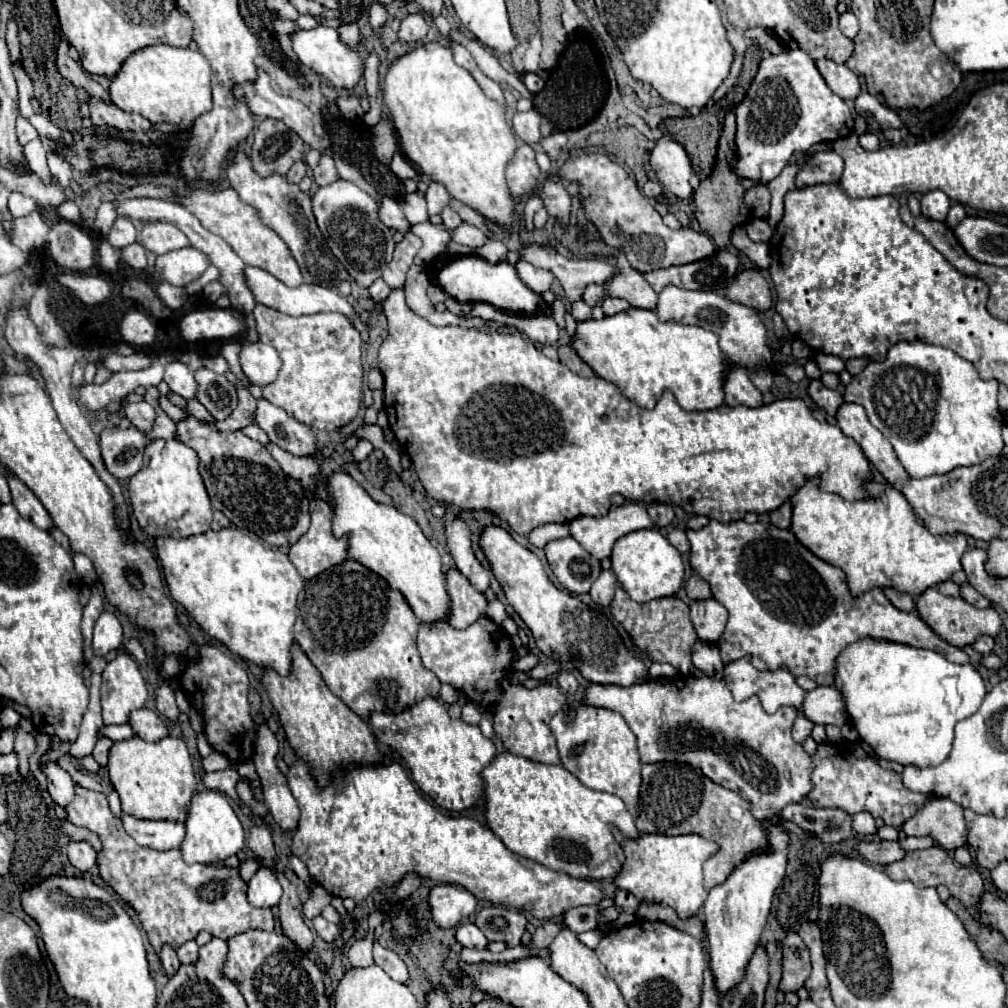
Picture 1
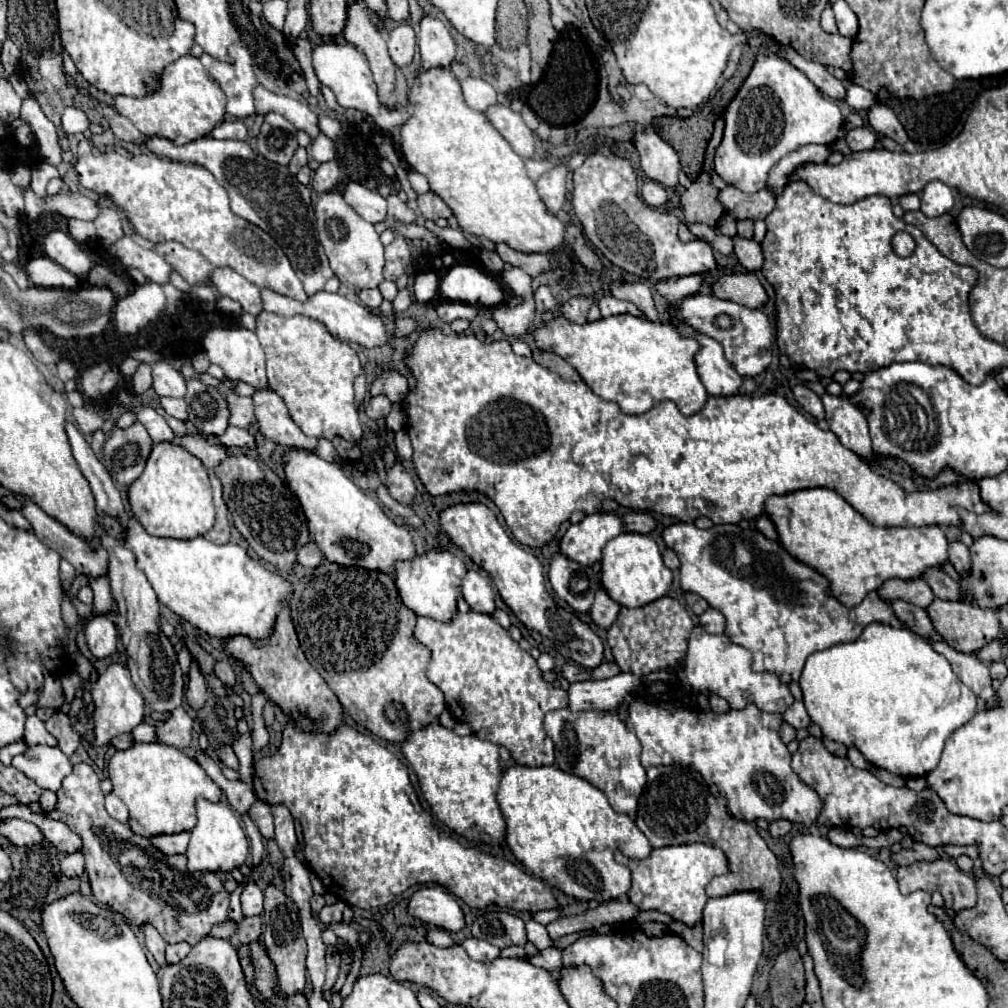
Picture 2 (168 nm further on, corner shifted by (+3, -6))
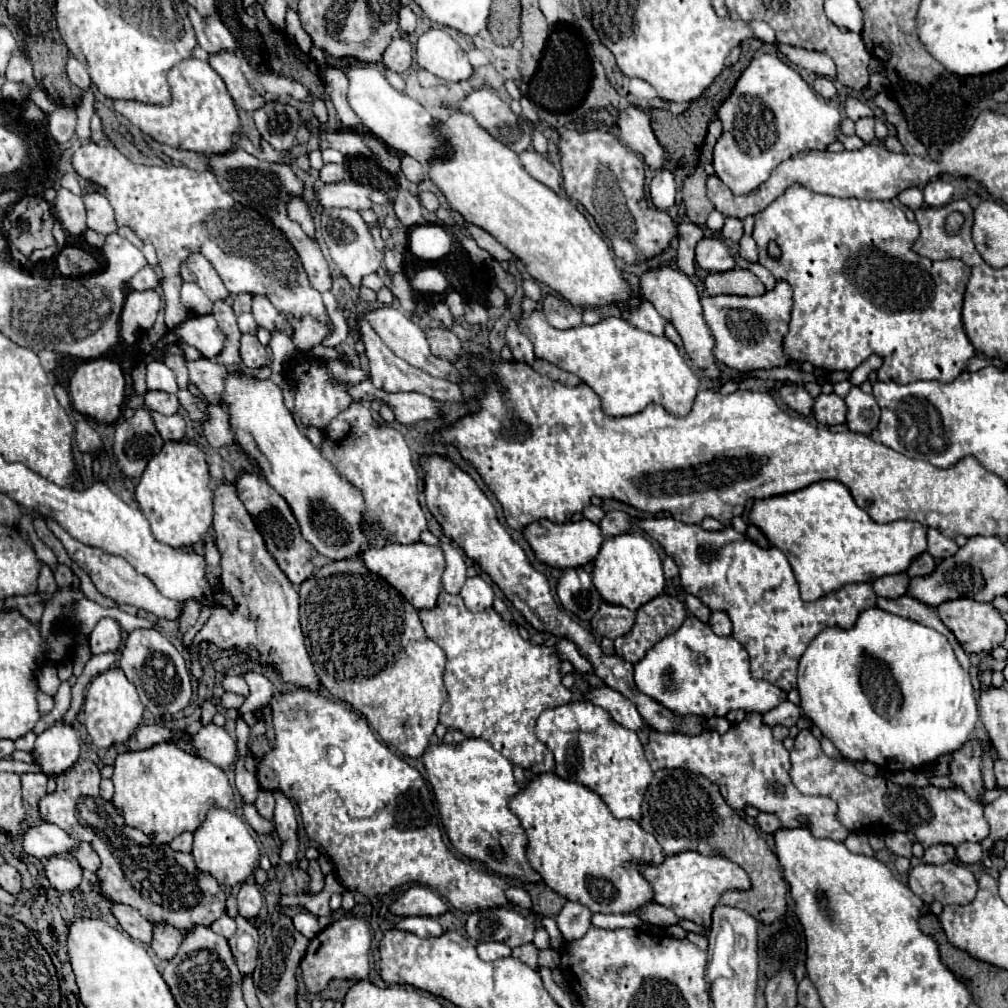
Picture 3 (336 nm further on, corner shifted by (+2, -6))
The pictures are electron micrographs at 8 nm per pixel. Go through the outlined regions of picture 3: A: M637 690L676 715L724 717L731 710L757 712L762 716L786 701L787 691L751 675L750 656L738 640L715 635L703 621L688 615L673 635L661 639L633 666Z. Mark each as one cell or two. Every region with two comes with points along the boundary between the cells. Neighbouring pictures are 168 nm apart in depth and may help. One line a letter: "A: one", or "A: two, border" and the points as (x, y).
A: one

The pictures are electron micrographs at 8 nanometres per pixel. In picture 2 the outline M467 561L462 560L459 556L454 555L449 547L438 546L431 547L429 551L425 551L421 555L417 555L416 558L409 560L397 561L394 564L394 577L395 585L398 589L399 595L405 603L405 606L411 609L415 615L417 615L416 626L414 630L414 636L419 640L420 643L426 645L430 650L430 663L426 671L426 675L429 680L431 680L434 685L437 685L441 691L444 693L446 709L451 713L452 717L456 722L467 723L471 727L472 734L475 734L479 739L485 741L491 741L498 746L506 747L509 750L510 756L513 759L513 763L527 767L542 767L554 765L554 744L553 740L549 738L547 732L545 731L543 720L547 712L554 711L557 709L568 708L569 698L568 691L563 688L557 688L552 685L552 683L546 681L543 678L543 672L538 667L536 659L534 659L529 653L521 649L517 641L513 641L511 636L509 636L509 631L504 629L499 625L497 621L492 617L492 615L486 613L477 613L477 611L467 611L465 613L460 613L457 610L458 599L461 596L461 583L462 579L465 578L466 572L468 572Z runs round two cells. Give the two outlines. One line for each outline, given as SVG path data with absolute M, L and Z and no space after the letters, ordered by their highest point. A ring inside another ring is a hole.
M431 547L416 558L397 561L394 564L395 585L405 606L415 615L430 617L441 622L448 622L453 618L461 596L461 583L468 572L467 561L454 555L449 547Z
M456 610L448 622L430 617L416 619L414 636L430 650L430 663L426 675L444 693L446 709L456 722L467 723L472 734L509 750L513 763L527 767L554 765L554 744L545 731L543 720L547 712L568 708L568 691L557 688L543 678L536 659L521 649L509 631L499 625L492 615Z

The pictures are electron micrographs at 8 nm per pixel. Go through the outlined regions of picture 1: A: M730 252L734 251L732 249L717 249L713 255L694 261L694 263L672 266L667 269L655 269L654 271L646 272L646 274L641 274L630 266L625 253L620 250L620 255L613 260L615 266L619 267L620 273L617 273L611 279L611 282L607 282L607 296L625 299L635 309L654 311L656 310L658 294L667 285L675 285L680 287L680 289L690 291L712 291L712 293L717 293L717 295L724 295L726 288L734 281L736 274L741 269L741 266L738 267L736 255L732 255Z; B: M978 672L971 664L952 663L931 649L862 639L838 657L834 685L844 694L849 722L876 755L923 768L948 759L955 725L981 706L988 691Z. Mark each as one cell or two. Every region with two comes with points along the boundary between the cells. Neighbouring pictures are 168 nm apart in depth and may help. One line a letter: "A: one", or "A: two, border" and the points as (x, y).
A: two, border (642, 274), (645, 281), (657, 294)
B: one

